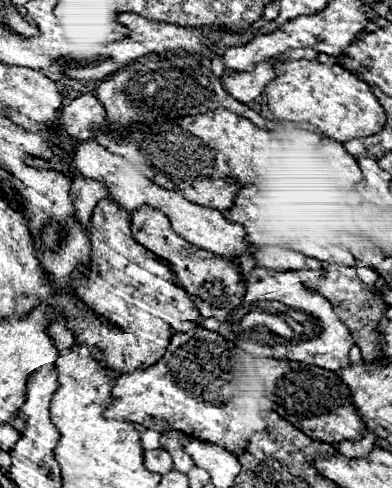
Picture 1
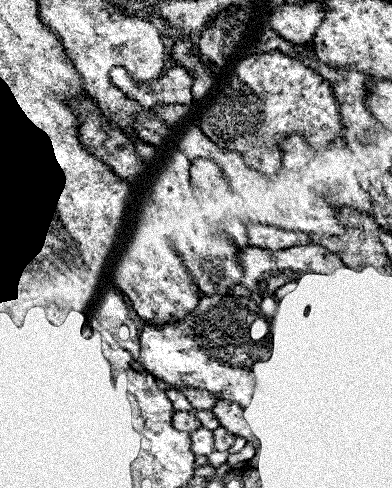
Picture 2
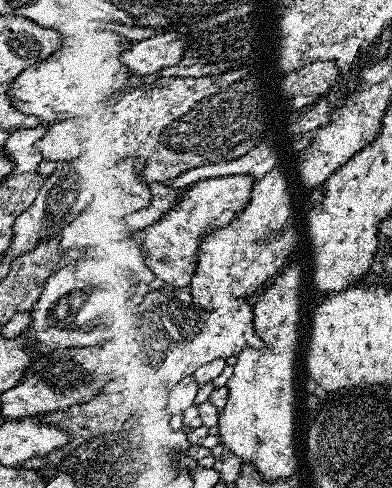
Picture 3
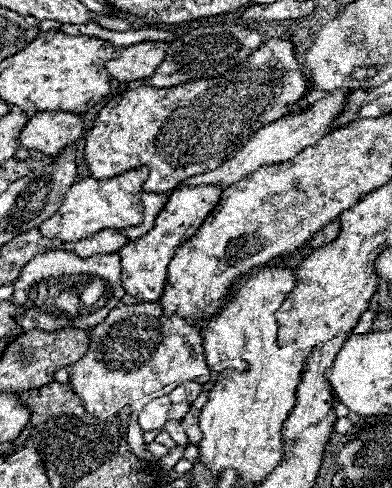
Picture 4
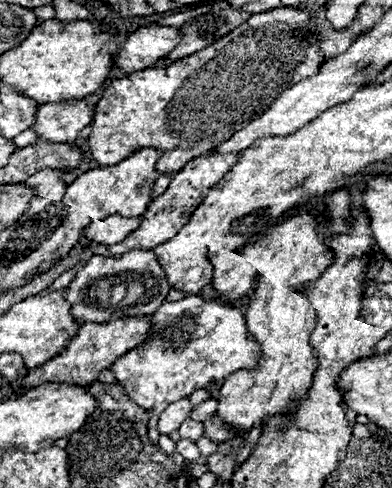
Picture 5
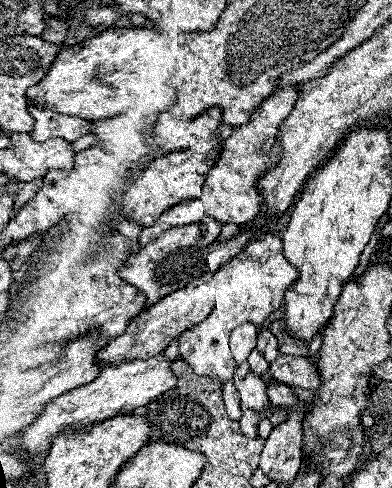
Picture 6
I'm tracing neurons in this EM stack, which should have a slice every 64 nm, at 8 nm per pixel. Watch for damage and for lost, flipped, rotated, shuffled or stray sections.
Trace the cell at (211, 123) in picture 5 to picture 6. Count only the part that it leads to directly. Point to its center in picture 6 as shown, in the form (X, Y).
(293, 13)

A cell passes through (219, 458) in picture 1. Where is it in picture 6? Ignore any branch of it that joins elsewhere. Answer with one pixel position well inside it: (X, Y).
(243, 340)

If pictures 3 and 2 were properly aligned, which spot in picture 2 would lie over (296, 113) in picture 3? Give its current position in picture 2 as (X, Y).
(140, 107)

